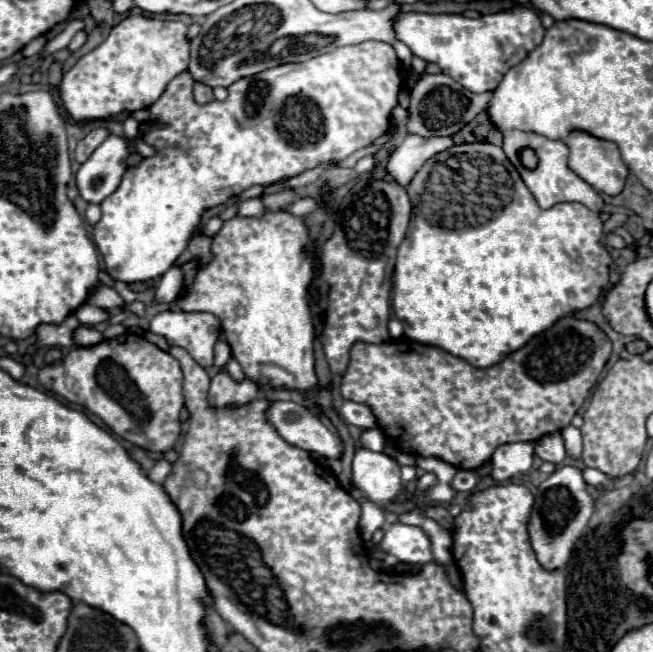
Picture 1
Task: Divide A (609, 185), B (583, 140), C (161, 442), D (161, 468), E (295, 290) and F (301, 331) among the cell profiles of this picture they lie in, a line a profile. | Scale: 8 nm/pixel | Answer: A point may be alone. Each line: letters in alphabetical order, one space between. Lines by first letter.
A B
C
D
E F

